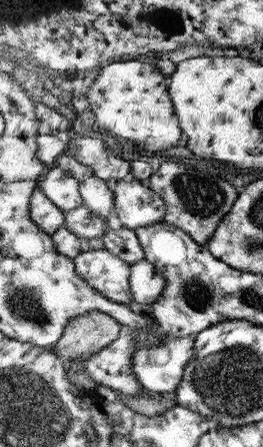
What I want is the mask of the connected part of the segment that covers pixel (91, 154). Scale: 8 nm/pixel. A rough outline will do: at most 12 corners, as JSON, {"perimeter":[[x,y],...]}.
{"perimeter":[[81,138],[73,156],[111,185],[127,178],[130,164],[112,156],[100,138]]}

